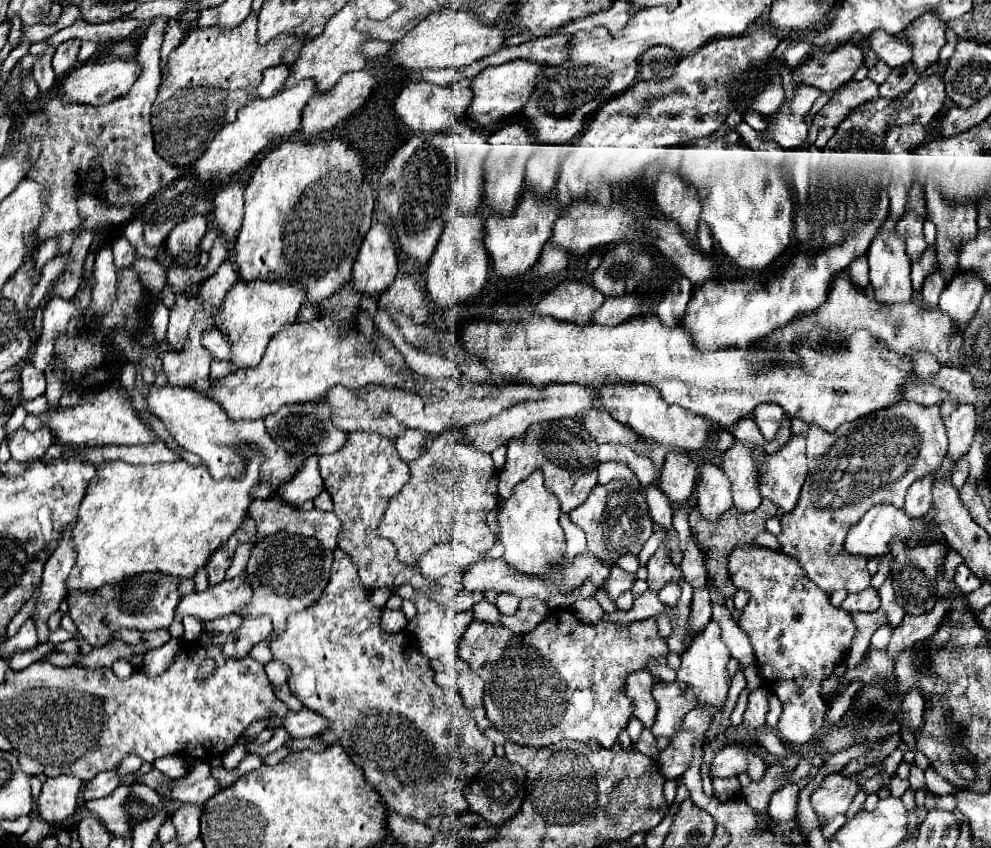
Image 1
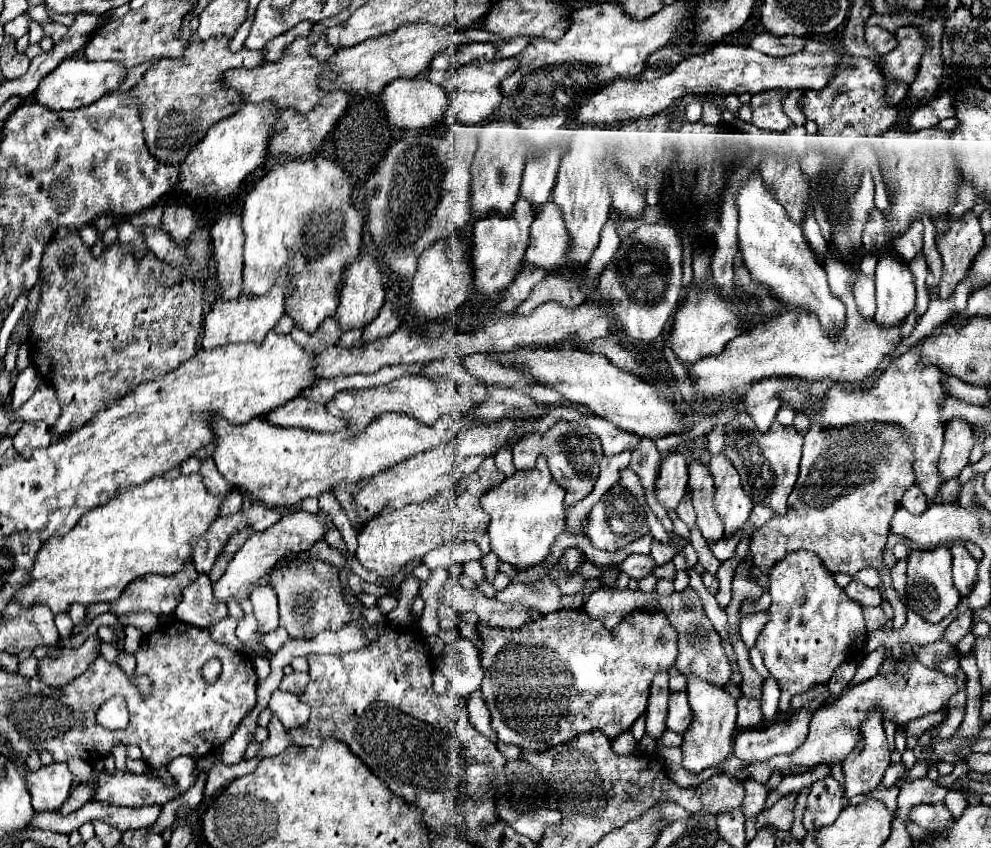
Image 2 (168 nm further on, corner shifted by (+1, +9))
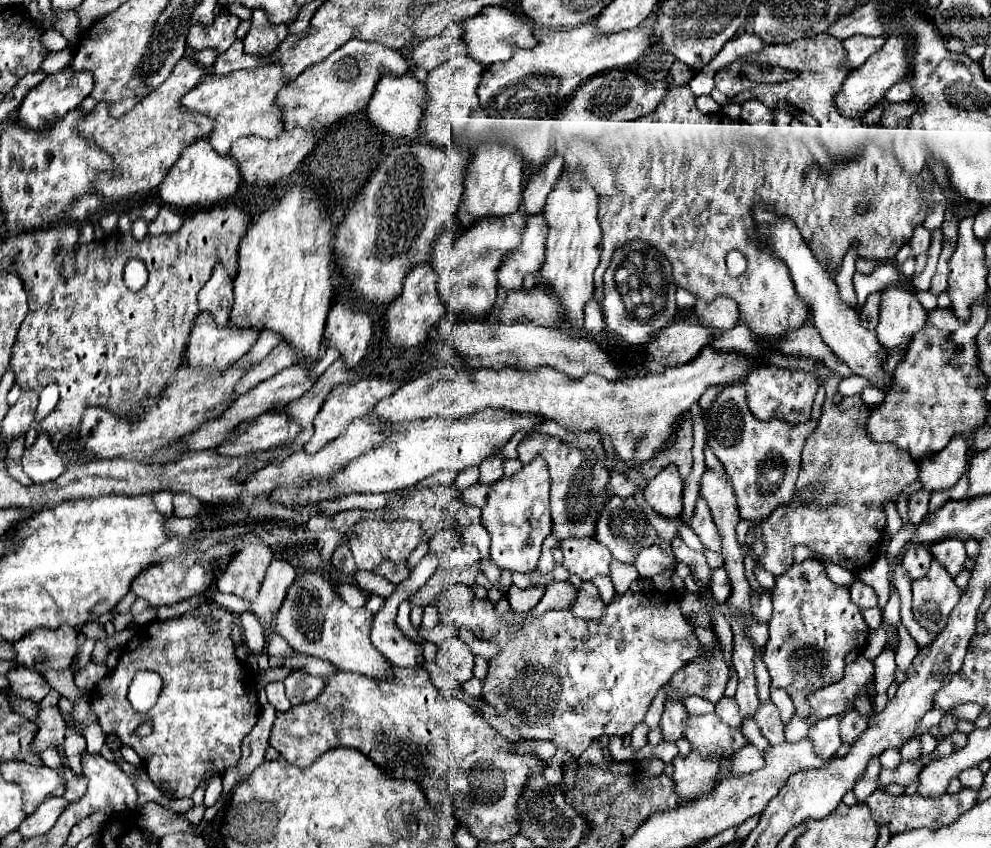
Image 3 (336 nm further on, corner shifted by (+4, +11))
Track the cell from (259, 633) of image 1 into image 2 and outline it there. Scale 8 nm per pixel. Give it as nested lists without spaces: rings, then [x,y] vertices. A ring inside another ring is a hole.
[[[270,586],[254,588],[252,592],[252,604],[254,604],[254,616],[258,620],[260,634],[266,634],[278,626],[278,600],[276,592]]]

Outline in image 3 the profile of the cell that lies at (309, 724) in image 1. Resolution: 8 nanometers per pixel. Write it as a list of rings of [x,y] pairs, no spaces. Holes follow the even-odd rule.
[[[283,682],[267,684],[267,686],[265,686],[265,692],[267,692],[267,700],[269,700],[269,704],[275,706],[277,712],[287,712],[287,710],[291,708],[289,698],[285,696],[285,686],[283,686]]]

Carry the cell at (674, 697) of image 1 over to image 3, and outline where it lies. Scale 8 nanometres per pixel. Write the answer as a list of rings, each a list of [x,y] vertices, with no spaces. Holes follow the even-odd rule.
[[[715,712],[703,714],[701,718],[689,716],[687,740],[703,756],[721,754],[721,758],[731,758],[743,746],[747,746],[747,738],[743,736],[741,728],[731,728],[723,724]]]

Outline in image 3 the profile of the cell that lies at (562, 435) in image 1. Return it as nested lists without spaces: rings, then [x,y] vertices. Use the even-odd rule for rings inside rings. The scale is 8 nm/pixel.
[[[533,432],[527,434],[519,444],[519,460],[523,464],[531,462],[535,456],[543,456],[551,472],[551,518],[553,534],[559,540],[565,538],[593,538],[599,514],[605,508],[605,488],[609,482],[609,472],[603,462],[591,450],[579,450],[563,444],[561,440]]]

